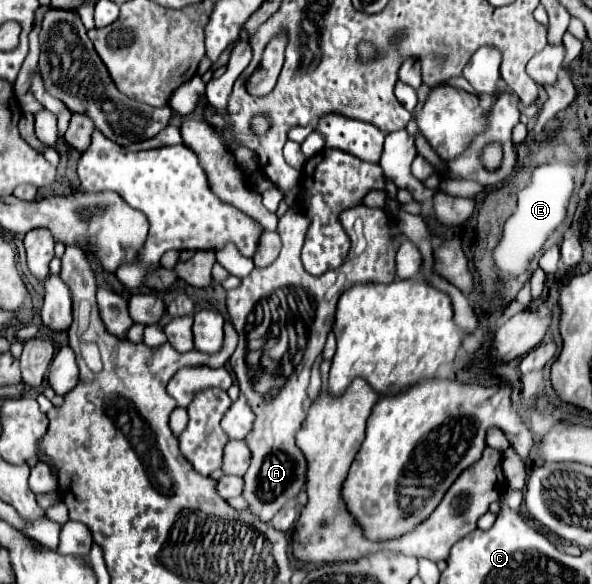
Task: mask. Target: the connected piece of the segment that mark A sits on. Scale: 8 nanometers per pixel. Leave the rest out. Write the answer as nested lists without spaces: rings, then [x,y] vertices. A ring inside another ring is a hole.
[[[359,204],[343,210],[339,214],[339,222],[351,240],[351,248],[347,252],[347,260],[343,262],[343,266],[329,270],[321,276],[311,276],[303,270],[299,254],[311,220],[301,210],[289,208],[279,218],[279,226],[277,226],[277,232],[283,242],[277,260],[267,268],[253,268],[253,272],[241,280],[239,288],[227,290],[227,312],[239,334],[237,350],[233,352],[229,362],[241,392],[247,396],[255,412],[255,426],[245,436],[253,458],[247,474],[243,476],[245,480],[243,498],[249,502],[253,514],[257,514],[265,522],[269,522],[287,502],[293,502],[297,494],[305,488],[307,460],[295,444],[295,434],[301,422],[305,420],[309,372],[313,360],[321,354],[325,346],[325,338],[329,330],[333,328],[339,296],[357,282],[387,284],[395,280],[395,268],[397,268],[395,256],[397,256],[397,248],[403,242],[403,232],[399,230],[397,224],[389,220],[387,212],[383,208],[369,208]],[[277,290],[281,290],[281,294],[287,296],[287,306],[293,306],[289,312],[283,312],[289,316],[281,316],[281,334],[285,334],[285,340],[293,340],[293,356],[289,360],[289,370],[285,370],[287,364],[283,364],[283,370],[265,368],[263,362],[271,360],[269,346],[267,350],[261,350],[263,354],[257,354],[257,362],[249,364],[247,360],[249,358],[247,314],[257,306],[259,300],[269,298]]]

